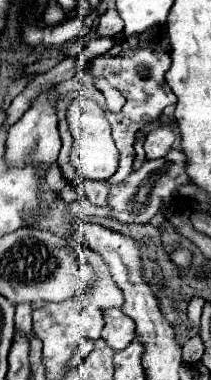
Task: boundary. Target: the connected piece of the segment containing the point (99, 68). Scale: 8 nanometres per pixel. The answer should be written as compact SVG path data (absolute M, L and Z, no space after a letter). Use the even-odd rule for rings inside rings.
M159 27L159 29L149 29L145 31L143 35L137 35L137 37L127 37L123 39L123 43L117 43L113 45L105 55L93 59L89 63L87 69L83 69L79 75L75 75L71 81L63 81L57 89L61 91L59 93L59 101L57 101L57 117L59 117L59 135L61 135L61 141L63 141L63 147L61 147L61 153L59 153L59 167L65 175L67 181L75 181L83 191L87 191L87 199L93 203L93 205L99 205L99 207L105 207L107 205L107 199L109 199L109 187L111 185L117 185L121 183L123 179L129 177L129 173L133 171L133 161L135 161L135 149L133 149L133 143L135 143L135 133L155 121L161 111L167 107L167 105L175 105L175 95L171 93L167 81L165 81L165 73L167 69L171 67L171 55L169 55L169 39L165 35L165 27ZM139 63L145 63L147 69L149 69L149 75L147 77L141 77L139 75ZM95 77L105 77L115 89L119 89L119 93L125 97L125 107L119 115L111 113L105 105L105 115L107 115L107 121L111 123L111 133L113 133L113 141L119 149L119 167L115 171L115 175L105 183L105 181L89 181L81 175L75 173L69 157L65 155L65 123L67 123L67 109L69 105L79 99L79 97L89 97L89 99L95 99L97 103L105 103L105 97L99 89L95 89L93 85L93 79Z

